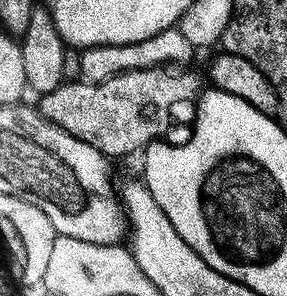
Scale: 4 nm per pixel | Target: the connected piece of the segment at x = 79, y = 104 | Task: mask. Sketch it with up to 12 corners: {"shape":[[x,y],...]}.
{"shape":[[188,66],[65,83],[39,97],[54,126],[109,158],[159,141],[201,95]]}

